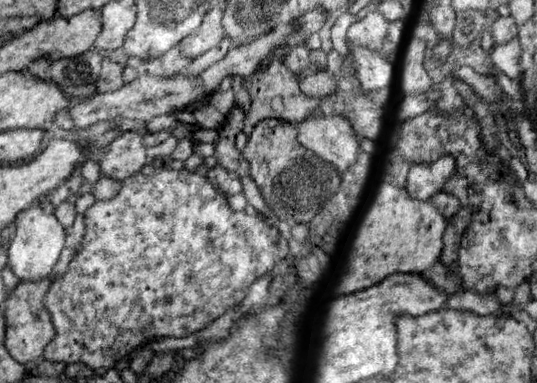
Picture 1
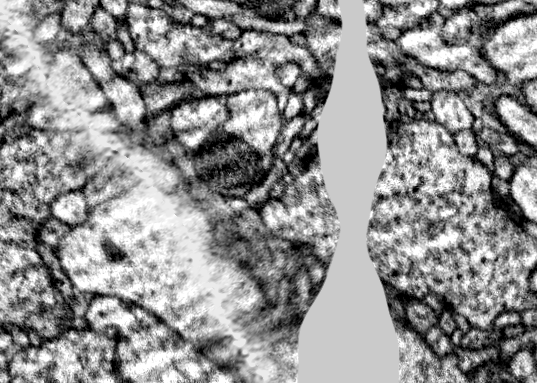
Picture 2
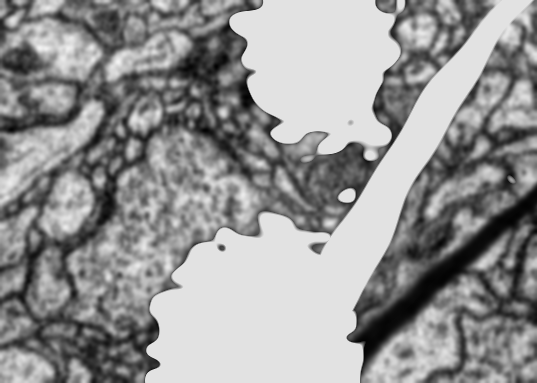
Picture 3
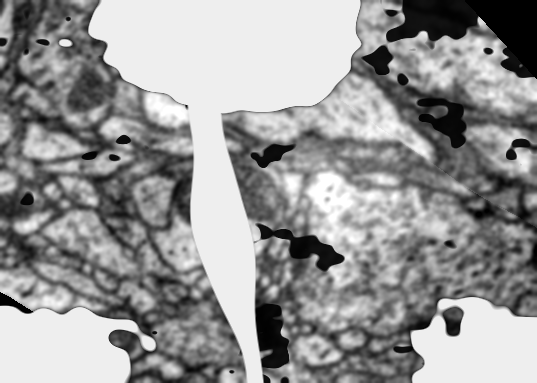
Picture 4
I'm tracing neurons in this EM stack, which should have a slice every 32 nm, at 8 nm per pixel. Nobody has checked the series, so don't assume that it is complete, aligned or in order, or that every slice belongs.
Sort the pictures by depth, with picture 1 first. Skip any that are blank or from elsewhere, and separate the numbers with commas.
1, 3, 2, 4

